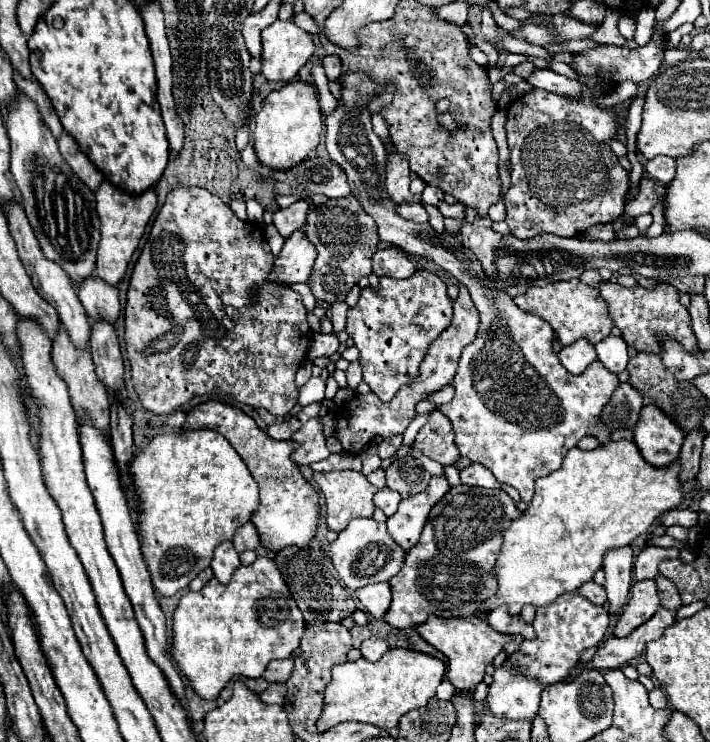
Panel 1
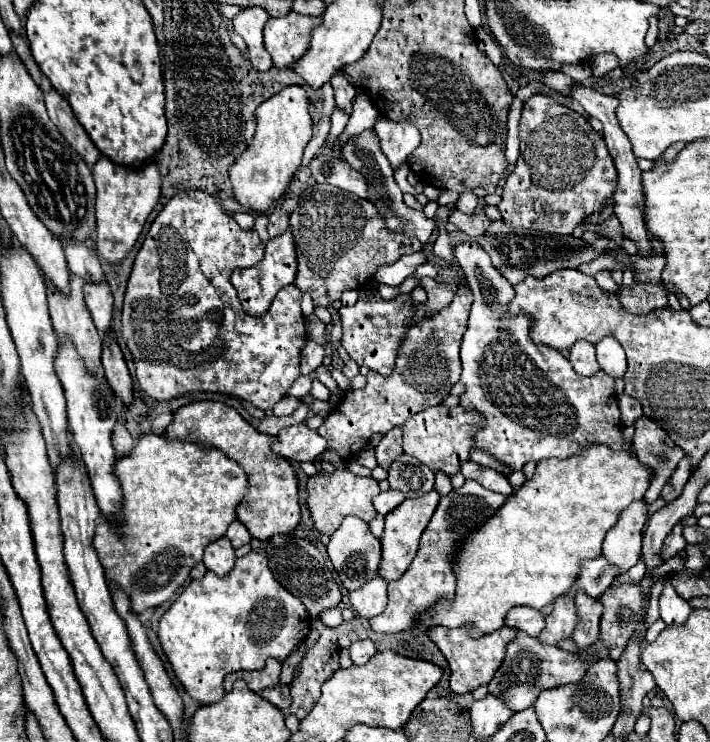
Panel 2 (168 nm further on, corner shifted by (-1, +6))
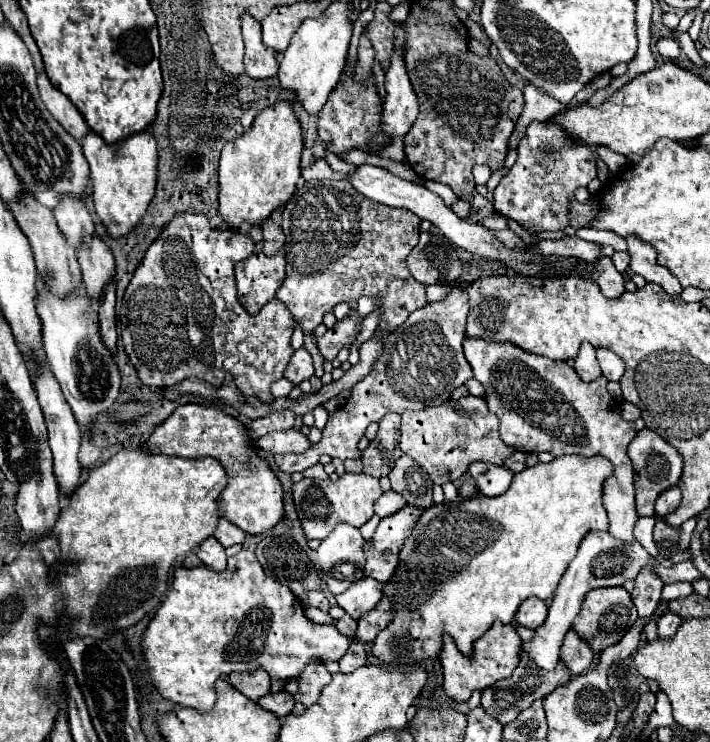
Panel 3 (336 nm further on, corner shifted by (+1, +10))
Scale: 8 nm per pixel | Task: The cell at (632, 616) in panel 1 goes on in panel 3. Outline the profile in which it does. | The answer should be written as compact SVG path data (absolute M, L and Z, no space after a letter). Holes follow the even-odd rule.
M605 587L605 589L593 589L585 595L585 601L581 603L581 613L577 615L577 621L573 621L571 629L577 631L579 637L589 643L595 655L601 653L601 649L615 645L625 631L637 621L637 609L631 601L631 595L623 587Z

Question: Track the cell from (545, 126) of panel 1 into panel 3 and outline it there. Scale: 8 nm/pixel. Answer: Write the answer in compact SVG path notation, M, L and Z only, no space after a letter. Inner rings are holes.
M531 123L517 147L517 163L495 189L495 209L531 231L559 231L569 225L567 209L577 187L587 187L597 177L597 165L587 145L569 141L551 123Z

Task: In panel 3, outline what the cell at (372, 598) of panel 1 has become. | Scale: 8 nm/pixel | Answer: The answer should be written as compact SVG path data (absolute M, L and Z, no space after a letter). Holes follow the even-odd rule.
M363 577L357 583L353 583L345 593L335 595L335 601L345 613L357 619L369 609L373 609L381 601L381 597L383 597L383 583L371 577Z

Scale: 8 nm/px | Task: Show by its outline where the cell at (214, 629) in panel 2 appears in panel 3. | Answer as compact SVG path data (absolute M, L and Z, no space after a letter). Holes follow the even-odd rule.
M243 549L229 557L227 569L221 573L199 565L193 569L175 569L173 577L165 601L149 621L141 639L141 653L147 661L151 683L161 697L171 703L207 713L215 705L217 697L213 683L221 675L233 671L255 671L261 667L269 673L271 681L297 679L309 661L339 661L349 649L349 639L339 633L335 625L317 625L305 617L301 601L293 597L289 587L271 579L263 571L253 551Z

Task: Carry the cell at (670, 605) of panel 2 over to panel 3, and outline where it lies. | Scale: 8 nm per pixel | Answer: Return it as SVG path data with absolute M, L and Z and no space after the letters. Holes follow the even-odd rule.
M667 611L665 617L661 617L657 621L657 639L669 639L669 637L673 637L677 633L679 625L681 625L681 619L675 613Z

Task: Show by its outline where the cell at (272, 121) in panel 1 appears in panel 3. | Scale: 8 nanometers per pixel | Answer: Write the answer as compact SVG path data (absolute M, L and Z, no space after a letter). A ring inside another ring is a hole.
M281 101L265 107L253 121L251 129L235 141L227 143L219 161L219 215L231 229L241 223L261 225L275 209L295 193L297 179L301 177L303 137L301 125L295 117L293 103Z

